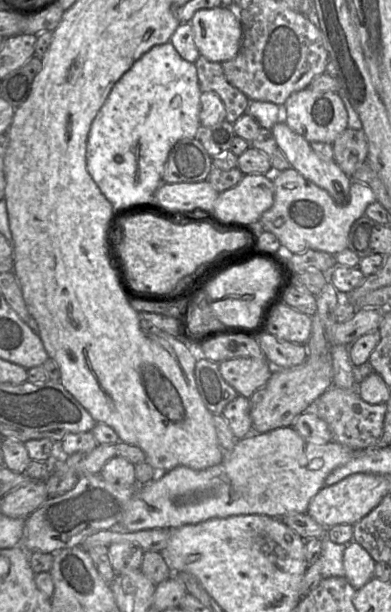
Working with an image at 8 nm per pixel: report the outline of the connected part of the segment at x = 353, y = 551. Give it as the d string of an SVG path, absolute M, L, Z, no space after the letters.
M351 541L346 544L343 552L344 577L359 589L374 577L375 561L358 543Z

